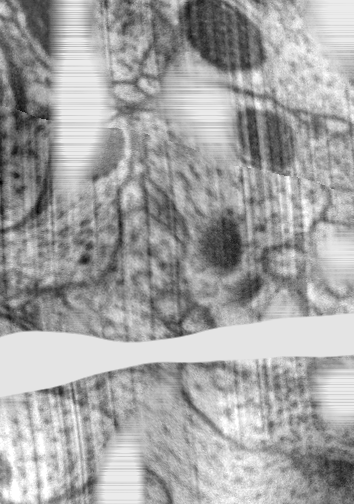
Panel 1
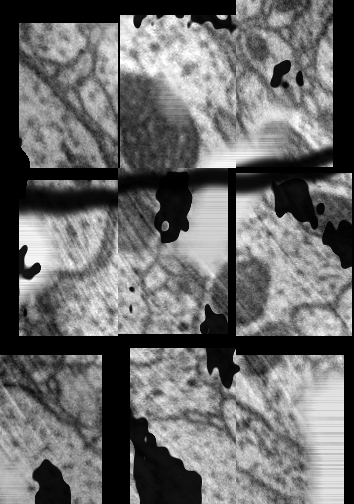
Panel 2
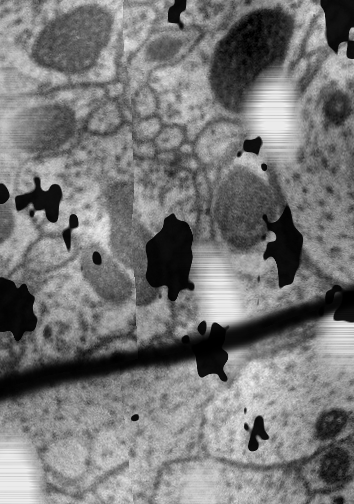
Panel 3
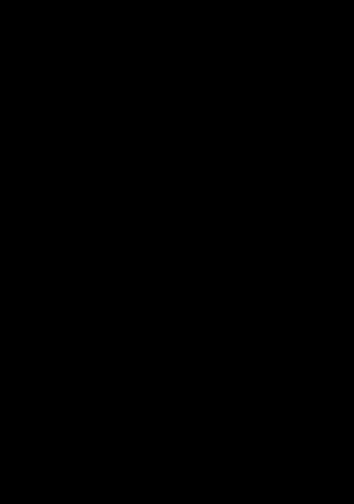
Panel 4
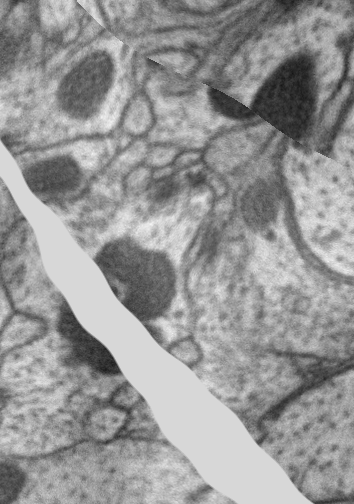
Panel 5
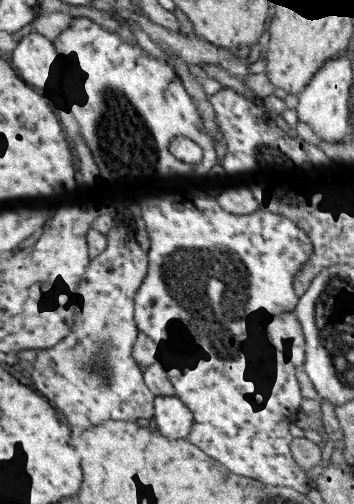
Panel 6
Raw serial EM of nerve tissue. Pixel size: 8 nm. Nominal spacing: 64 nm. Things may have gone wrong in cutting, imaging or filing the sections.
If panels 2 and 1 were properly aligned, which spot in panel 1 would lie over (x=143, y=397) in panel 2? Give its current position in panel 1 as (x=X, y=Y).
(x=95, y=325)

